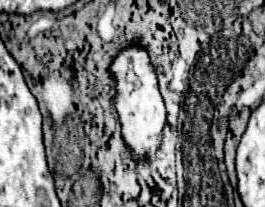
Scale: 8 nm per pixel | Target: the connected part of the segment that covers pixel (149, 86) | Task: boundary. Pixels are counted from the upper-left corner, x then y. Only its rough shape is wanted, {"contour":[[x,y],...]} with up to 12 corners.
{"contour":[[149,49],[113,57],[123,141],[135,163],[153,161],[167,125]]}

